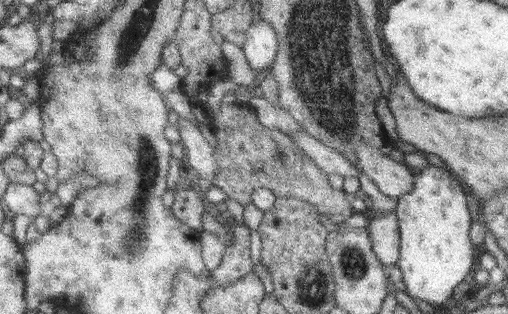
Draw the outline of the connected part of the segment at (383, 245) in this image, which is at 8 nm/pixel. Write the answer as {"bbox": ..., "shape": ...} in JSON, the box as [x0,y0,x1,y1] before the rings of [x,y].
{"bbox":[366,206,400,268],"shape":[[[369,206],[366,213],[370,219],[370,226],[366,227],[366,231],[370,235],[371,246],[378,261],[387,268],[397,264],[400,259],[400,232],[395,211],[380,214]]]}

